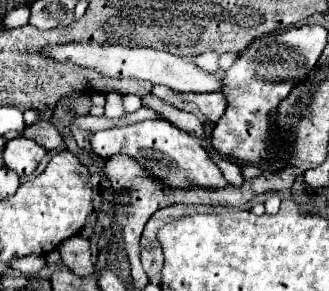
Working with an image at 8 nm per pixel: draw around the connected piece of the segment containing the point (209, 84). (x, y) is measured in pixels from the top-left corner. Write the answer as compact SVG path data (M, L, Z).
M65 44L65 46L53 46L45 48L45 54L55 60L69 60L73 64L93 68L103 76L113 78L139 78L149 80L153 84L165 84L177 92L193 92L193 94L205 94L205 92L221 92L223 78L199 68L189 58L181 58L175 54L169 54L165 50L155 48L127 48L127 46L103 46L103 44Z

